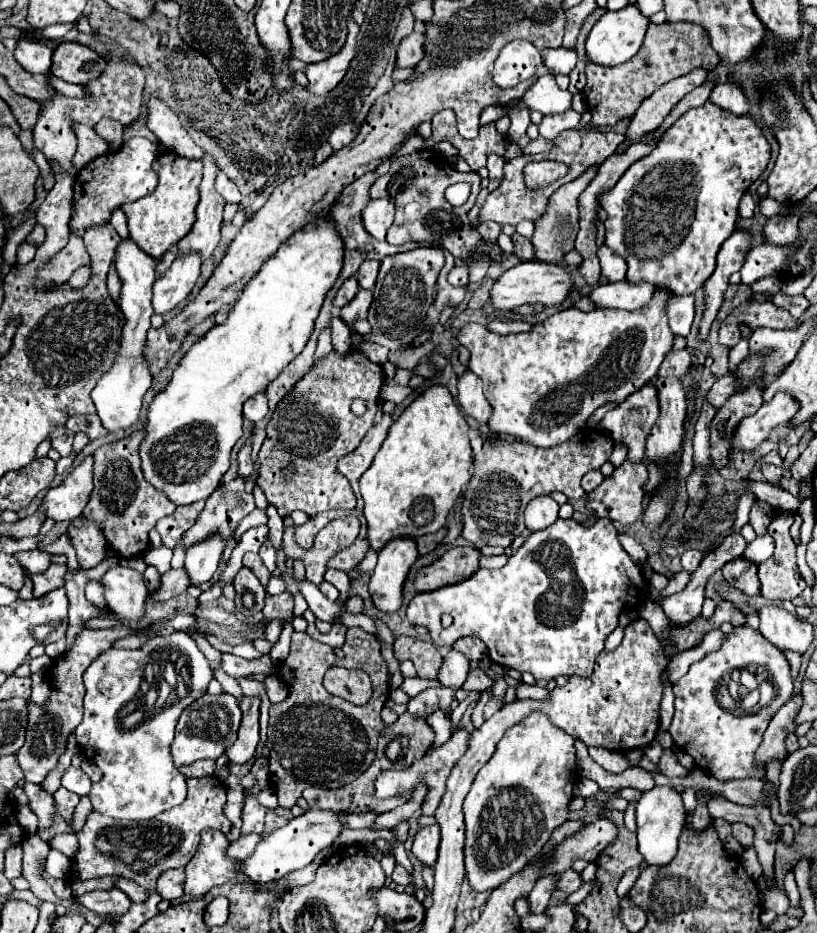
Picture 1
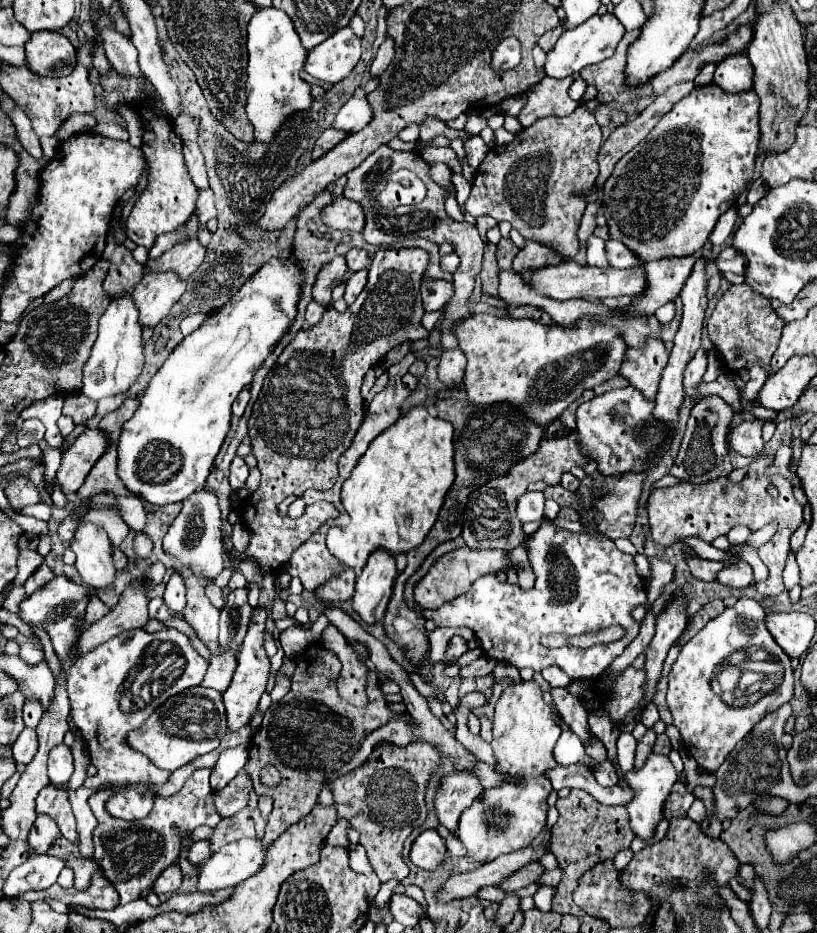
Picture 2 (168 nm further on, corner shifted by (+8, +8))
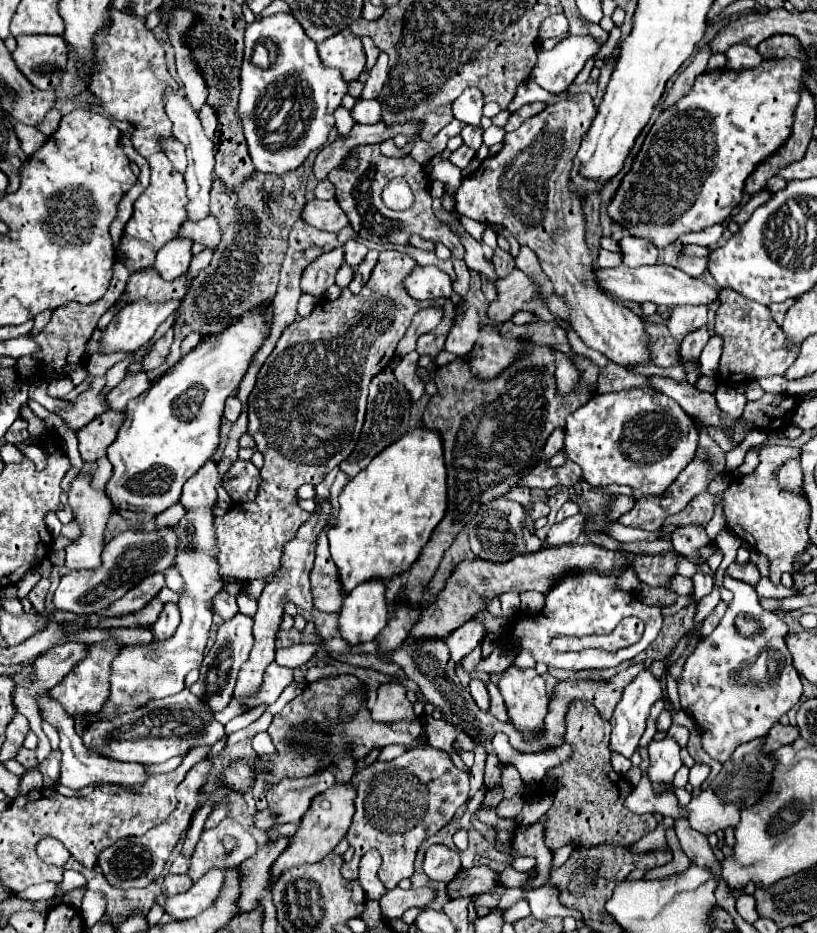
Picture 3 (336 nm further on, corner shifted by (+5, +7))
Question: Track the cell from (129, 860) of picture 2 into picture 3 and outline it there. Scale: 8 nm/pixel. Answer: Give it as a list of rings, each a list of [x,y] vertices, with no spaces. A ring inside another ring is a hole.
[[[202,761],[198,765],[194,765],[186,779],[176,787],[176,809],[168,815],[168,819],[164,823],[160,823],[158,827],[152,827],[146,835],[142,837],[126,837],[126,839],[120,839],[116,841],[112,847],[104,849],[98,857],[98,865],[102,867],[102,873],[106,877],[106,881],[112,885],[112,887],[120,887],[120,889],[130,889],[130,887],[146,887],[148,883],[152,883],[164,869],[172,849],[176,847],[176,843],[180,841],[180,835],[182,831],[188,829],[190,825],[190,817],[196,809],[196,803],[198,803],[198,797],[200,797],[200,787],[206,783],[206,777],[208,777],[208,771],[210,771],[212,763],[208,761]]]

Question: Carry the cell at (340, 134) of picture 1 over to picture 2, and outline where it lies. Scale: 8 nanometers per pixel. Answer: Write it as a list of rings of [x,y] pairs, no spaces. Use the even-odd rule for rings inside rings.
[[[351,98],[347,100],[347,104],[337,112],[337,118],[333,122],[335,130],[343,130],[347,134],[351,132],[359,132],[361,128],[365,128],[371,120],[373,112],[371,106],[365,98]]]

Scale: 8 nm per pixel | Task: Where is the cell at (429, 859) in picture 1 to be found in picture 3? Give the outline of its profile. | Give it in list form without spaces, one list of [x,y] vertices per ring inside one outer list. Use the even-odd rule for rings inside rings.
[[[432,845],[424,859],[424,871],[432,881],[450,883],[460,873],[460,855],[444,845]]]

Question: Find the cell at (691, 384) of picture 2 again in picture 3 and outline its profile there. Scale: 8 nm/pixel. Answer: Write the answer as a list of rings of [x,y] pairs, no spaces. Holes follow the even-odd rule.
[[[706,325],[700,327],[700,329],[696,329],[696,331],[692,331],[692,333],[688,333],[688,335],[684,337],[682,345],[680,345],[682,357],[688,359],[688,361],[698,361],[698,357],[700,357],[700,353],[702,353],[704,345],[708,343],[708,339],[710,339],[710,333],[708,333]]]

